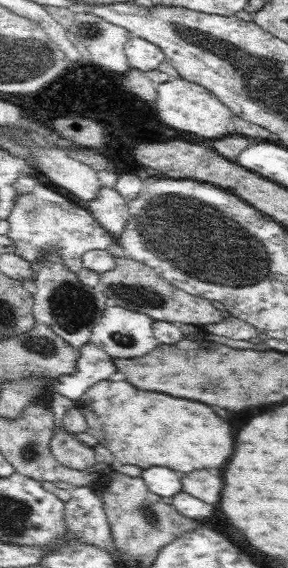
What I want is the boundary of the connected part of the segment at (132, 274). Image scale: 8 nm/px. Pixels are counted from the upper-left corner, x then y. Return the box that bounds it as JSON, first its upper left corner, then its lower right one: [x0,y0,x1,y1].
[99,257,223,327]

